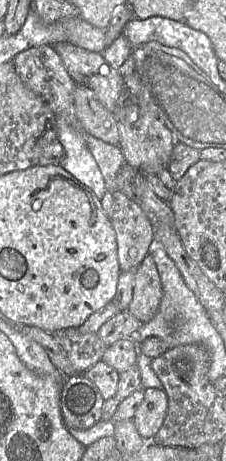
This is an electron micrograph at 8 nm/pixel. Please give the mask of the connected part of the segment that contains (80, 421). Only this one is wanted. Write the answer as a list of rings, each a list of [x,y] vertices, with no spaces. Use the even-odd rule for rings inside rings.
[[[85,375],[64,380],[60,395],[63,422],[68,429],[87,430],[102,421],[104,399]]]

